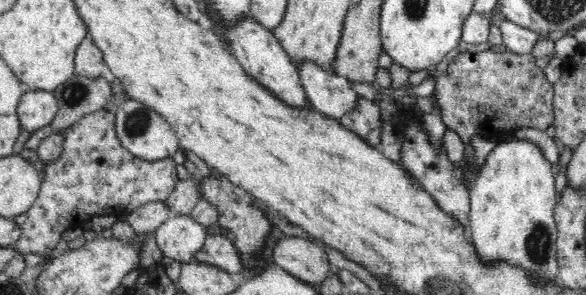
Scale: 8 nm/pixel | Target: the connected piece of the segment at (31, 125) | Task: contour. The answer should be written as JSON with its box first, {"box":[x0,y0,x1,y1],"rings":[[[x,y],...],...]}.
{"box":[18,89,58,133],"rings":[[[28,89],[18,101],[18,115],[21,130],[31,133],[44,126],[50,126],[58,113],[58,102],[54,92],[48,90]]]}

